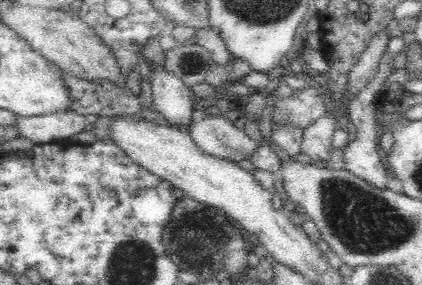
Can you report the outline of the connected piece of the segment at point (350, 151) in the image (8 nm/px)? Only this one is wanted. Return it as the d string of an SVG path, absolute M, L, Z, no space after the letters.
M400 36L392 37L388 41L388 50L382 57L378 74L374 76L374 80L372 80L370 84L366 85L363 90L360 90L357 93L356 100L352 102L351 116L354 117L353 119L357 125L358 136L357 138L354 138L352 142L348 142L348 145L344 148L345 169L349 170L352 174L375 184L378 188L387 188L386 183L390 174L387 163L385 163L385 156L379 147L380 127L378 126L378 120L376 120L374 100L376 99L376 96L380 94L380 90L384 89L387 77L392 73L390 72L392 70L392 68L390 68L390 61L402 52L404 48L404 40Z

